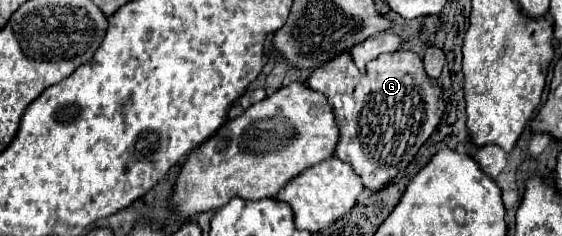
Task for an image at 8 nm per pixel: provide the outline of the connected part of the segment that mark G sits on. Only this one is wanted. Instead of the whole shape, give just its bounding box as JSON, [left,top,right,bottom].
[307,52,445,190]

